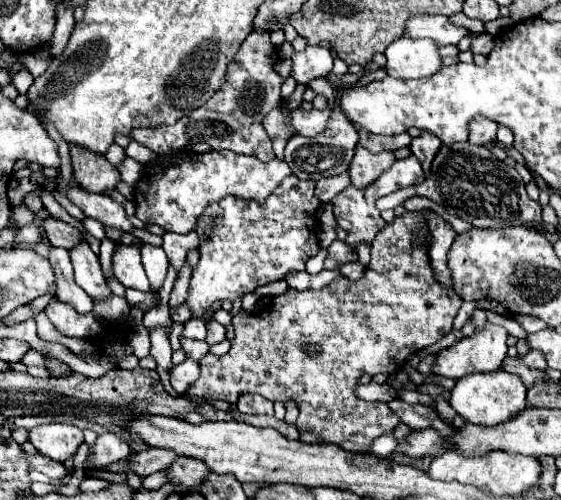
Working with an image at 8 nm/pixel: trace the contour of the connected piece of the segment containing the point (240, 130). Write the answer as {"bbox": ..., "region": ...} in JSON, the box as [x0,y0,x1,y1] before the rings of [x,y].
{"bbox":[133,31,281,161],"region":[[[251,31],[249,37],[241,43],[233,63],[229,63],[225,73],[225,83],[221,89],[197,111],[191,111],[185,119],[179,119],[175,125],[161,125],[161,127],[147,127],[147,129],[133,129],[133,139],[157,155],[165,155],[169,151],[187,149],[195,143],[209,143],[213,149],[229,149],[243,155],[253,155],[259,161],[271,161],[275,157],[271,149],[271,139],[267,137],[261,121],[263,117],[281,103],[281,83],[273,69],[273,61],[277,59],[275,47],[269,35]]]}

